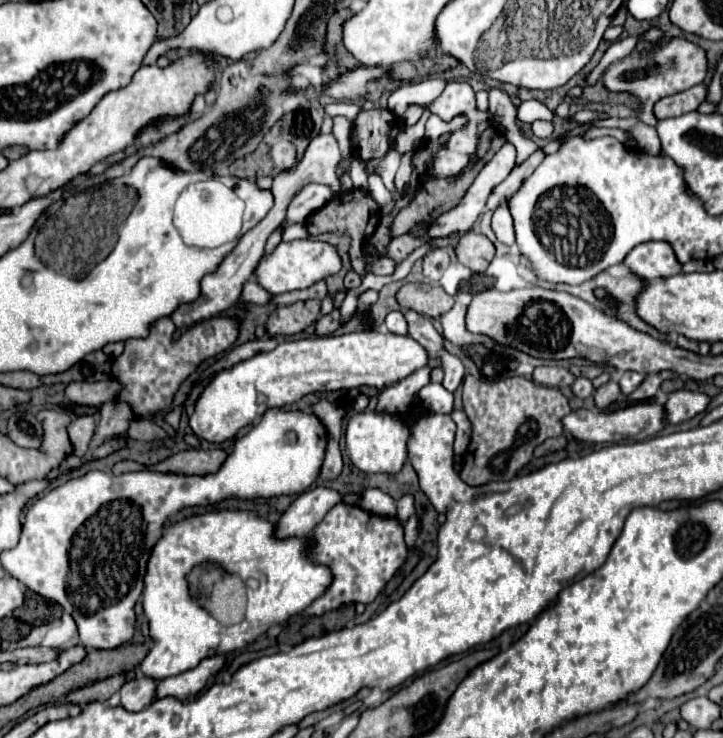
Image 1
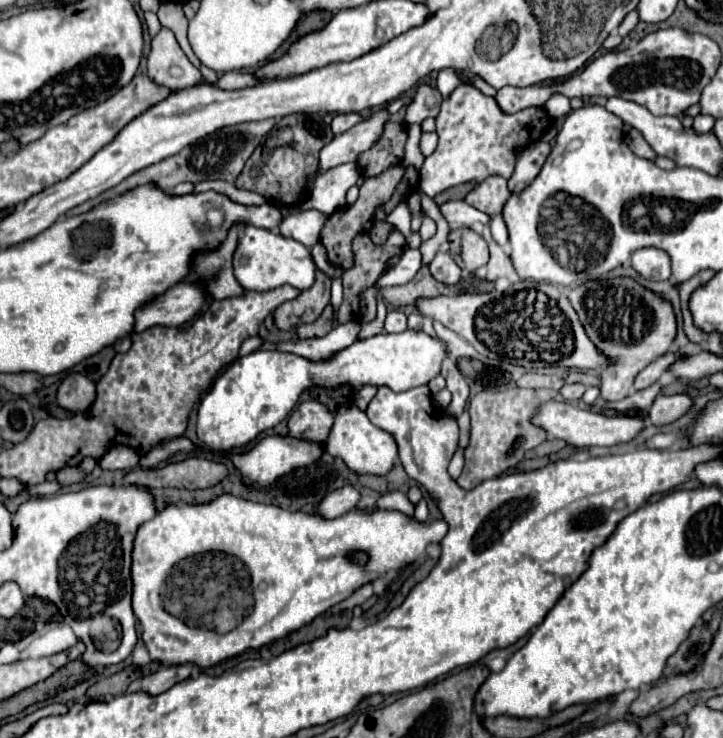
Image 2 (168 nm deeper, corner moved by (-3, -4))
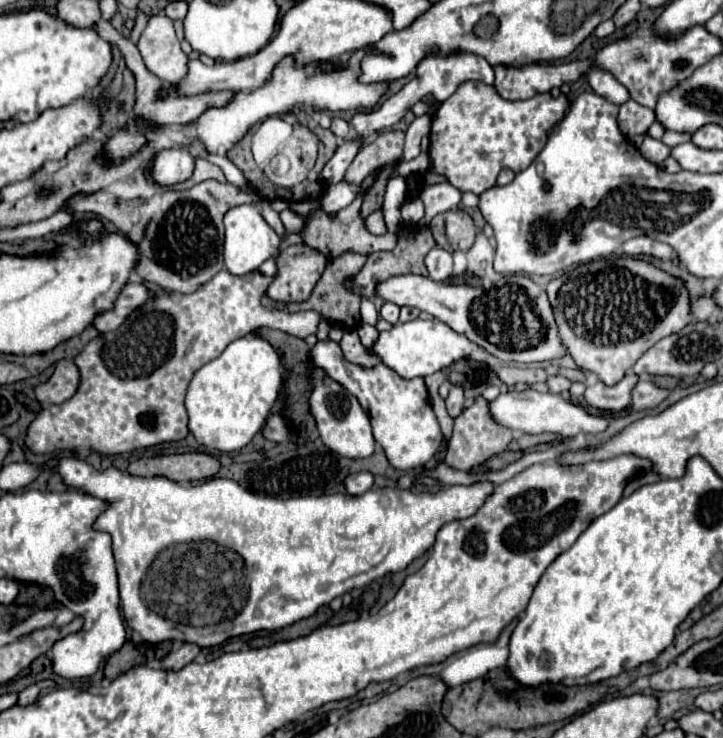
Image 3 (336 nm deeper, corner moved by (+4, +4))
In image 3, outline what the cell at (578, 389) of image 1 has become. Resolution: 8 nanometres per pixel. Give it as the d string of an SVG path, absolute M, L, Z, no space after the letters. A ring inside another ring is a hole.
M553 376L553 378L547 380L547 384L549 384L549 390L551 390L551 392L561 394L561 392L567 392L567 390L569 390L571 380L567 380L567 378L563 378L563 376Z

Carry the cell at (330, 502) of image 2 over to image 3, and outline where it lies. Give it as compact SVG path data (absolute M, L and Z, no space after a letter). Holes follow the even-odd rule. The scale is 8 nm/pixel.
M359 472L359 474L349 474L345 480L345 492L347 494L363 494L373 486L373 474L369 472Z

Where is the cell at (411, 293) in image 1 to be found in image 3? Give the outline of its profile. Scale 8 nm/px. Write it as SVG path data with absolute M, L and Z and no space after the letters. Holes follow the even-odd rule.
M409 224L409 234L403 236L397 244L395 250L391 252L373 252L367 258L367 264L363 266L363 270L355 276L355 280L351 284L347 284L353 292L365 296L365 298L373 298L377 294L377 282L385 282L385 278L391 276L401 276L401 274L421 274L421 276L429 276L429 272L425 270L423 258L425 254L435 246L433 234L429 230L419 230L415 224Z

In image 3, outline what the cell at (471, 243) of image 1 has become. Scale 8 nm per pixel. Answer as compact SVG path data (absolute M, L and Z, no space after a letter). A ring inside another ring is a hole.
M449 210L445 220L445 230L447 230L447 240L457 252L467 252L473 242L475 242L475 224L463 210Z

